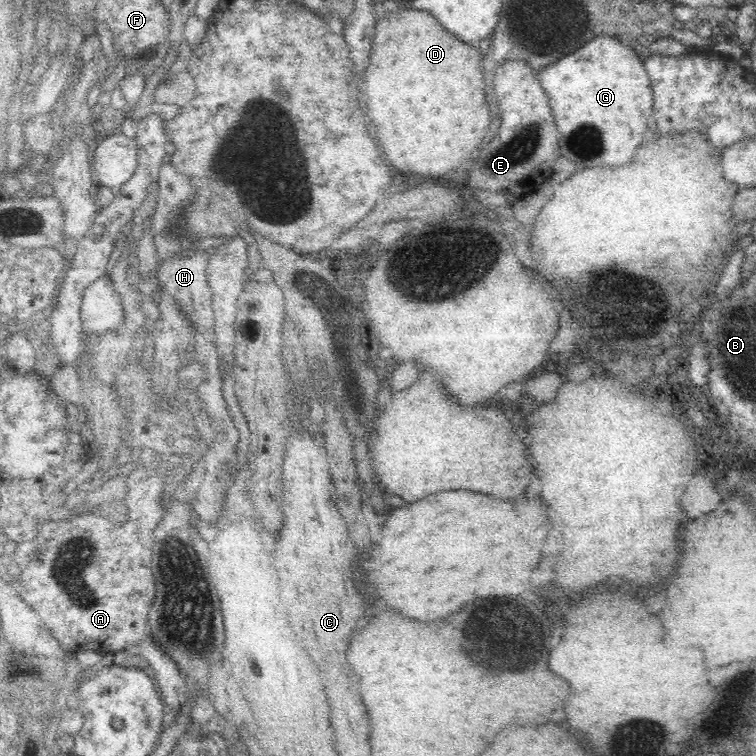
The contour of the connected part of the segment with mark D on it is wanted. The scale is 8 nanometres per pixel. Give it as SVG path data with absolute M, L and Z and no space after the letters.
M406 9L396 10L394 14L383 10L382 14L378 18L374 33L374 44L372 44L372 52L370 53L367 67L364 72L364 86L366 86L366 108L368 108L368 116L370 116L370 122L372 122L372 130L376 132L376 140L382 144L382 150L384 154L388 156L390 164L394 164L396 168L404 170L404 172L418 172L418 174L430 174L430 176L440 176L440 174L446 174L450 172L452 168L460 166L462 160L470 158L472 150L480 146L480 142L486 138L486 128L490 126L490 108L488 108L488 102L484 100L484 88L486 84L482 82L482 72L480 72L480 62L482 62L482 56L476 48L456 40L450 32L446 32L436 18L432 18L428 12L424 10Z

